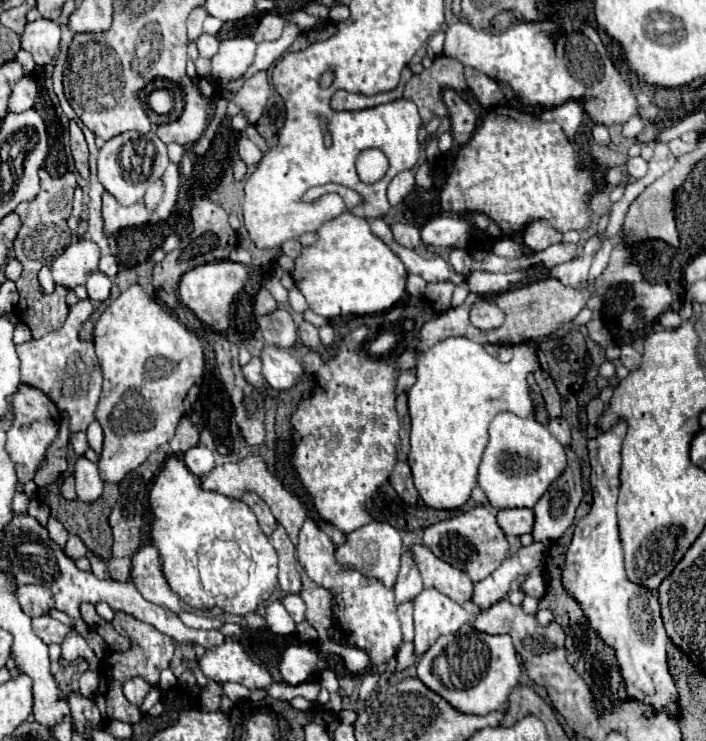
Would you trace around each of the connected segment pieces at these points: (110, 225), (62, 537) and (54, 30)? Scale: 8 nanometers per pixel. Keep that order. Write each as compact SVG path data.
M103 194L103 220L109 236L115 236L125 226L145 224L151 218L153 214L143 206L143 202L137 202L133 206L121 206L111 194Z
M49 518L47 530L49 530L49 536L51 536L51 540L53 540L53 542L55 542L55 544L57 544L61 550L65 550L69 533L61 524L61 522L59 522L59 520L55 520L55 518Z
M41 18L35 22L27 22L25 32L21 36L21 48L31 52L35 64L45 66L55 58L59 40L61 40L59 24L55 24L53 20Z

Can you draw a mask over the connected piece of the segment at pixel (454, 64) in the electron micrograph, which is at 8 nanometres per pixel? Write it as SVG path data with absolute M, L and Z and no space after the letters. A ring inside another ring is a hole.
M437 56L429 70L423 70L421 74L413 76L405 84L403 98L413 100L417 104L423 126L431 122L435 116L441 120L445 118L445 104L441 100L441 92L445 86L457 92L467 90L467 82L463 76L463 64L447 56Z

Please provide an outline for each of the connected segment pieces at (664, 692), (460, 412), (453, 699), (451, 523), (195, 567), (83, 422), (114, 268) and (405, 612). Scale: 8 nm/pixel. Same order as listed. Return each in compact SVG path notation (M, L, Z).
M613 388L601 390L597 398L587 404L587 448L591 462L591 488L593 488L593 506L581 522L577 522L573 540L567 550L565 566L563 566L563 586L567 592L579 602L591 630L599 634L599 638L615 650L619 672L623 674L625 690L631 700L639 700L663 714L671 720L681 718L679 692L667 668L667 634L659 616L659 600L657 596L627 580L623 566L623 548L619 540L617 526L617 494L619 494L619 468L621 468L621 444L627 432L625 422L619 422L609 432L597 428L599 414L607 408L611 400Z
M445 338L421 352L415 366L415 384L409 388L409 416L411 416L411 452L409 466L413 472L415 488L419 490L423 502L435 510L451 510L463 506L471 498L473 486L477 486L477 466L481 454L487 446L487 426L501 412L513 412L521 418L533 412L533 402L529 400L527 374L540 368L535 348L525 342L514 345L511 362L503 364L489 356L481 344L469 338Z
M465 624L459 632L441 636L417 662L419 680L465 714L489 714L507 706L511 690L521 680L521 664L511 638L491 636Z
M473 506L465 510L463 514L457 514L453 518L435 522L425 528L423 544L437 556L453 564L455 568L465 570L473 582L483 580L489 576L505 558L511 556L509 542L503 534L503 530L497 524L495 514L487 506Z
M171 456L165 460L161 472L153 480L149 504L153 510L151 540L153 546L159 550L163 576L167 578L171 590L187 606L197 610L219 606L227 614L251 616L255 614L259 604L267 602L267 598L275 590L275 550L259 528L253 510L245 502L203 490L197 484L195 476L187 470L185 462L177 456Z
M85 298L69 308L69 318L63 328L39 338L29 340L17 346L17 354L21 360L21 382L43 390L63 412L69 412L71 432L87 430L87 426L95 420L95 408L101 394L101 366L95 356L93 342L85 342L79 338L79 330L83 322L91 316L93 306L91 300Z
M105 254L101 256L101 262L99 262L99 270L105 272L109 278L115 278L115 274L119 271L118 260L115 260L115 256L111 254Z
M413 602L399 604L397 614L399 614L399 620L401 620L405 642L413 642Z

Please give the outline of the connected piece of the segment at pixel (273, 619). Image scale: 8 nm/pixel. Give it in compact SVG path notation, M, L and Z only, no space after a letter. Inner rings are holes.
M275 600L267 606L267 626L275 632L275 634L293 634L295 632L295 622L291 618L291 614L285 610L285 606Z

